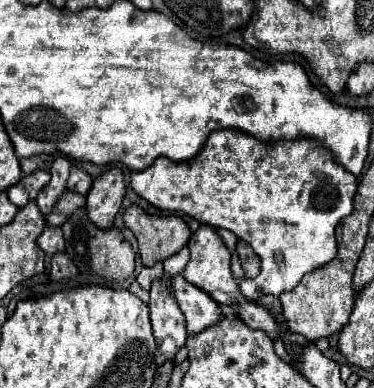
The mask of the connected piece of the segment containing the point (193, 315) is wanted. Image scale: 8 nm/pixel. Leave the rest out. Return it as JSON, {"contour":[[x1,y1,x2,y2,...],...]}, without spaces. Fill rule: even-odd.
{"contour":[[178,274,172,280,172,284,174,284,174,296,186,316,188,334,198,334,204,328,214,326,222,320,224,314,220,310,220,304,216,304,214,298,210,298,210,294,194,288,190,282,182,278,182,274]]}

